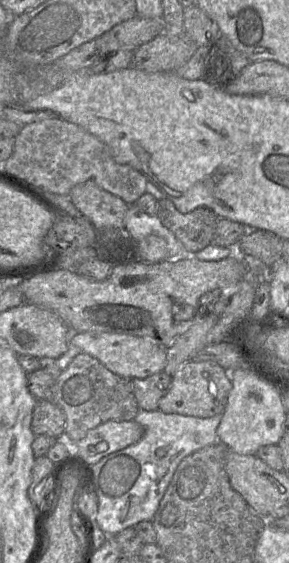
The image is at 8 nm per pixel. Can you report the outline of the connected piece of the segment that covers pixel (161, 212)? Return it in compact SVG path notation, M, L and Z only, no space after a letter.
M168 198L158 200L156 215L163 225L171 230L183 244L186 255L194 255L213 242L219 217L207 207L199 207L189 213L179 212L173 202Z

